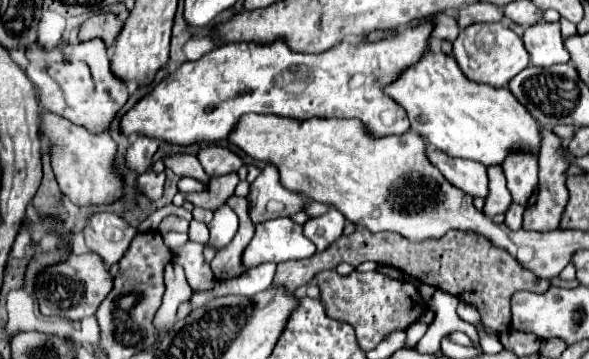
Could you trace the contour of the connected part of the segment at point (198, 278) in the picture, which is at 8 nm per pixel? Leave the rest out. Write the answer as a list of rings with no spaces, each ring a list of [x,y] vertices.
[[[186,243],[184,247],[172,251],[174,263],[182,265],[188,283],[194,291],[210,291],[214,287],[214,275],[210,265],[204,261],[204,247],[198,243]]]

